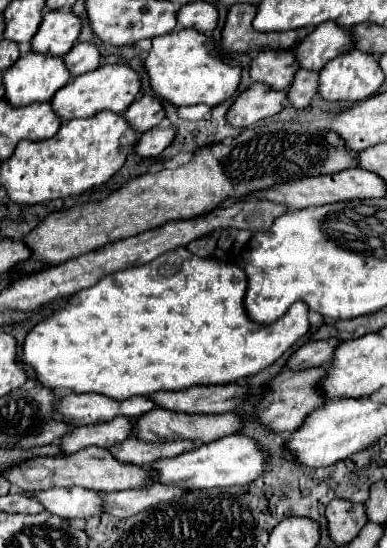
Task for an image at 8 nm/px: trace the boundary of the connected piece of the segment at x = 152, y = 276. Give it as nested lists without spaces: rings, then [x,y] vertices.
[[[176,248],[156,260],[108,274],[92,288],[72,294],[72,300],[46,316],[28,332],[22,360],[36,370],[38,380],[48,388],[68,388],[76,394],[96,392],[114,400],[130,396],[148,396],[158,390],[184,390],[190,386],[228,384],[274,364],[310,330],[306,302],[296,302],[274,324],[256,324],[244,310],[244,292],[248,288],[246,272],[224,260],[201,258],[186,248]]]

